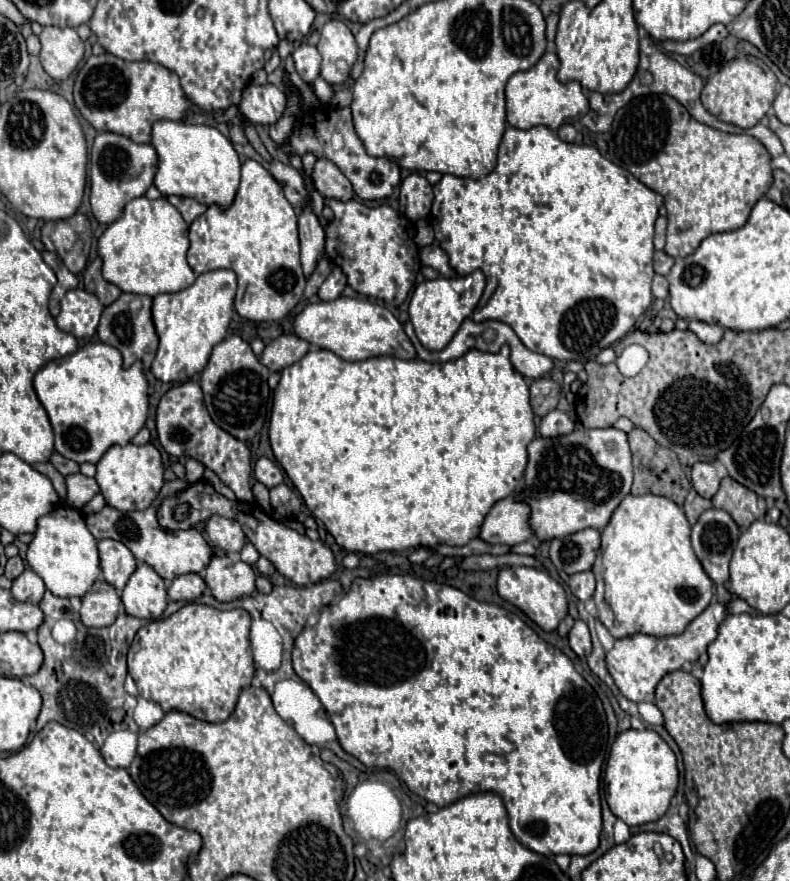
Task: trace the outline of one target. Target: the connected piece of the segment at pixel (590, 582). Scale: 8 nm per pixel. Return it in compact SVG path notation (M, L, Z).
M591 570L587 572L577 572L577 574L571 574L571 580L569 580L569 588L571 592L581 600L589 600L595 592L595 576Z

